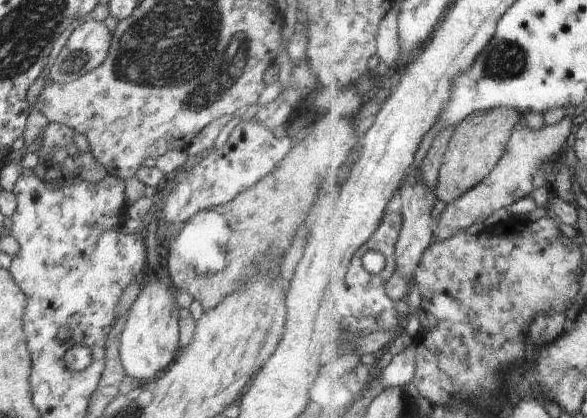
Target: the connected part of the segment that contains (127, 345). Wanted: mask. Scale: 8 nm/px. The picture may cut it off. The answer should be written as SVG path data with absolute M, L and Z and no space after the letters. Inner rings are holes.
M159 280L141 286L142 291L132 304L126 318L118 351L125 374L145 383L163 374L181 350L178 325L178 312L181 308L173 299L169 287Z

